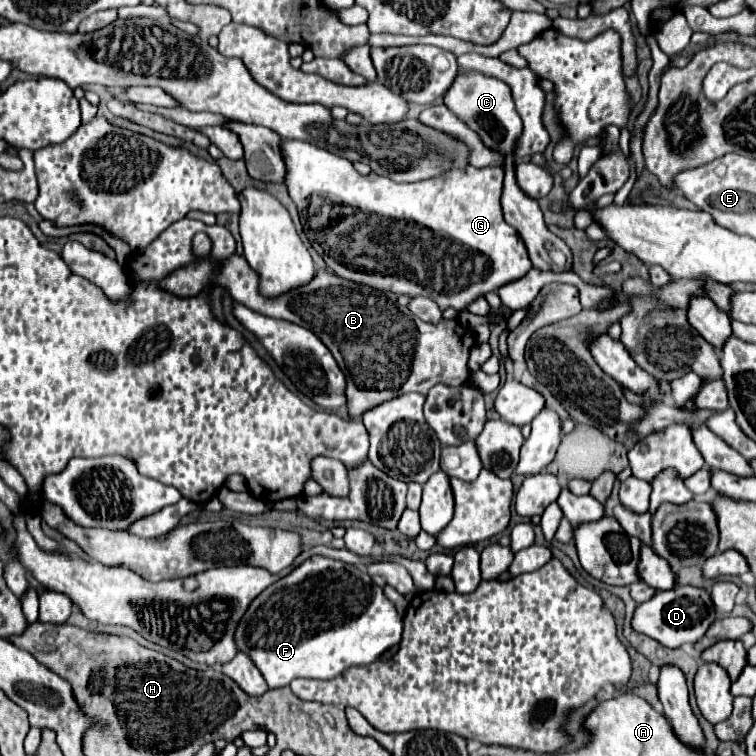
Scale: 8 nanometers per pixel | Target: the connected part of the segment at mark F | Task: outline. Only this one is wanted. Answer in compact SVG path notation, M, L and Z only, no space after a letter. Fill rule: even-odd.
M312 556L296 566L288 576L268 586L246 610L236 630L236 646L258 666L270 688L288 686L294 678L332 680L350 666L366 666L402 638L402 618L388 602L382 588L372 582L366 568L356 568L340 560Z

